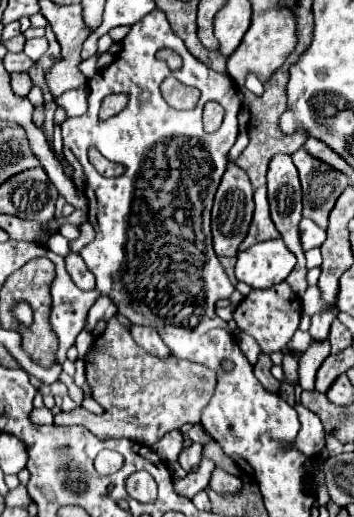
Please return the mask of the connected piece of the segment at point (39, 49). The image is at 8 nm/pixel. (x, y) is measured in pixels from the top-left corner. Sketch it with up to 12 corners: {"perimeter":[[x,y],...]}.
{"perimeter":[[46,37],[28,39],[24,53],[40,59],[48,49]]}

